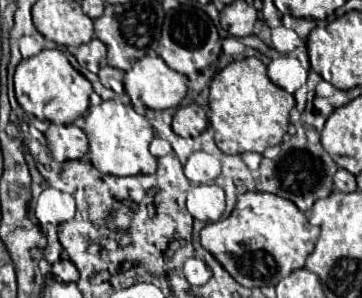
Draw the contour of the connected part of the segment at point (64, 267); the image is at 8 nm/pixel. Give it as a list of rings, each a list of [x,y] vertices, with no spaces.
[[[59,260],[53,264],[53,278],[57,282],[77,282],[79,280],[79,272],[73,266],[71,260]]]

